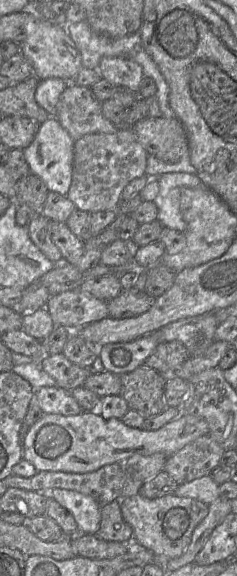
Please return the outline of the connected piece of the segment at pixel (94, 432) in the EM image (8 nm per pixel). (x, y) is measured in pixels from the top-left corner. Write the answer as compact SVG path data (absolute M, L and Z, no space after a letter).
M97 410L74 416L45 414L26 433L23 459L31 462L38 471L88 473L134 455L163 453L170 456L208 433L209 426L204 418L185 413L157 430L129 427L121 419L105 419Z

